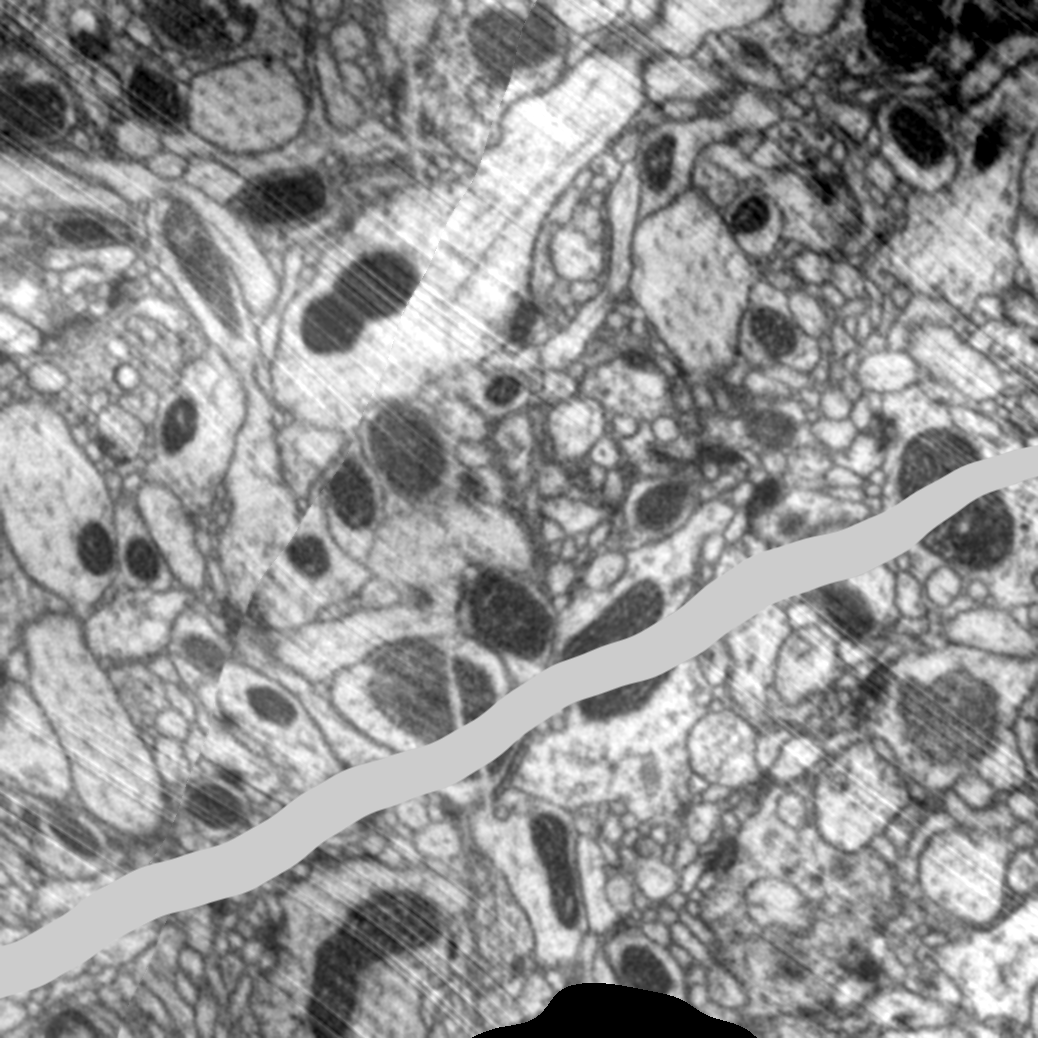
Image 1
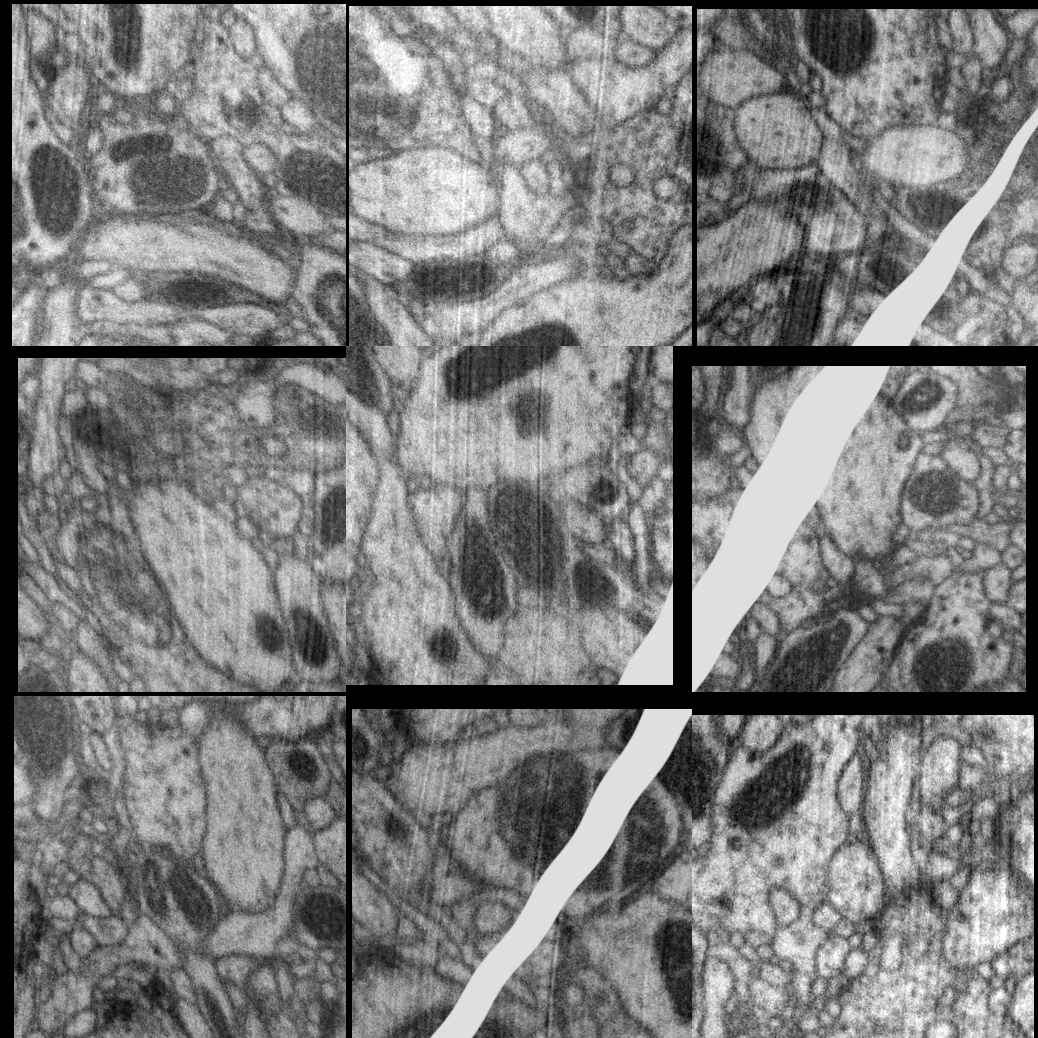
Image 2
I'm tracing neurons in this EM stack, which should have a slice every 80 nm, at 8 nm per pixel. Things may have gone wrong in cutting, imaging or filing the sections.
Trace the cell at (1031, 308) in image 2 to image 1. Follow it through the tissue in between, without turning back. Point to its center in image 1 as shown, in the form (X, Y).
(853, 121)

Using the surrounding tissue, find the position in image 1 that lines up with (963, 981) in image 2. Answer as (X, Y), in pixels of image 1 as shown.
(854, 852)

